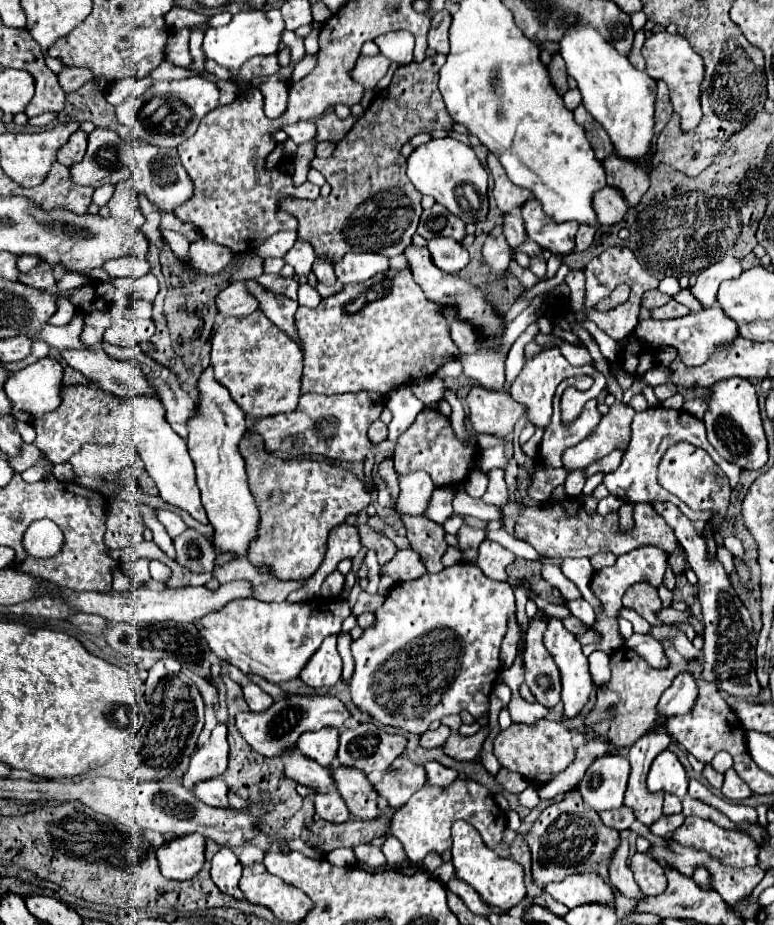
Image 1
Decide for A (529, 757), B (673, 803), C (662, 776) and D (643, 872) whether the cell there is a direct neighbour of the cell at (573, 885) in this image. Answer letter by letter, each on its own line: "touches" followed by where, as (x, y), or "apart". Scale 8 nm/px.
A: apart
B: apart
C: apart
D: apart

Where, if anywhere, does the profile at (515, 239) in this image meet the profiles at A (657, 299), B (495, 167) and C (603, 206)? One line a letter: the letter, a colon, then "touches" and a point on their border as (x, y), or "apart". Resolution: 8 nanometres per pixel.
A: apart
B: touches (510, 211)
C: apart

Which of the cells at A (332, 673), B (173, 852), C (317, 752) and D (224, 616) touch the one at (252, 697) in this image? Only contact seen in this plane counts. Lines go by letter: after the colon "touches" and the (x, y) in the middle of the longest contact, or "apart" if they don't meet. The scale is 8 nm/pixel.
A: apart
B: apart
C: apart
D: touches (233, 665)

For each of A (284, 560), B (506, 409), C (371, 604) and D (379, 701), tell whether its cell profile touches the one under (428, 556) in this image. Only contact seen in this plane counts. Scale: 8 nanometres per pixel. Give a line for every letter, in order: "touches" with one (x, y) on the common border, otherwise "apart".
A: apart
B: apart
C: apart
D: touches (435, 573)

